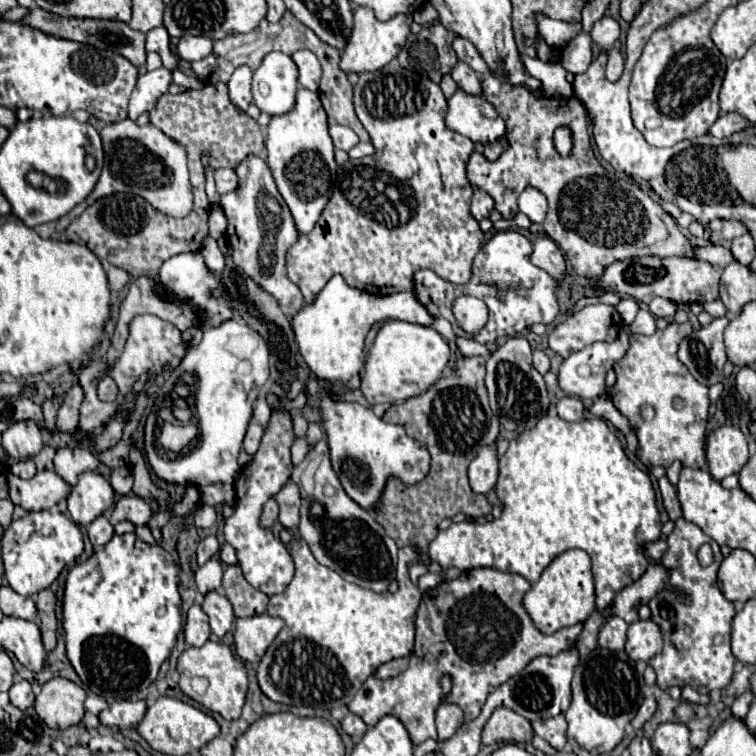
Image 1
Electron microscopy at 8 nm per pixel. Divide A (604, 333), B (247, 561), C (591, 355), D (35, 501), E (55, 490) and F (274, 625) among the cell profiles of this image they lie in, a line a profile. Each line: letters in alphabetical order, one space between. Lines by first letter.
A
B
C
D E
F

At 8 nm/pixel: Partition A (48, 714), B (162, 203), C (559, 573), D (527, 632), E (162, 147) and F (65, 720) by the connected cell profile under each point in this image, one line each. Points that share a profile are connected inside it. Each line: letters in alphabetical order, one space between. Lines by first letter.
A F
B E
C
D

